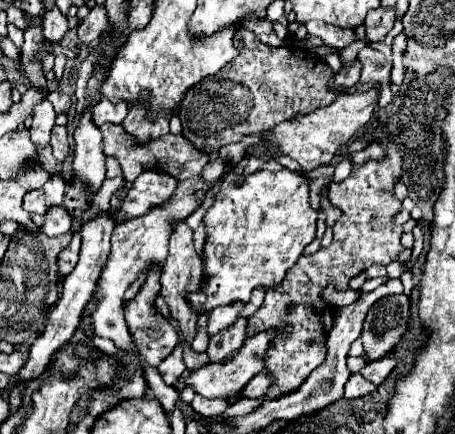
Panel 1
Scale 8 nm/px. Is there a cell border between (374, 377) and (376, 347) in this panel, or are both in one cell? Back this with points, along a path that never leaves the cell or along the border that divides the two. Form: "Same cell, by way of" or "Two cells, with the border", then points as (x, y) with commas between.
Two cells, with the border (368, 361), (376, 361), (377, 359), (382, 359), (383, 357), (391, 355)

